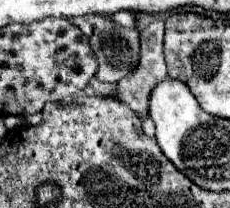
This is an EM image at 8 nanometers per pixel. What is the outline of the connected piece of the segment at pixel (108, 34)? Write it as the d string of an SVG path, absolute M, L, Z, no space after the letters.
M81 16L81 20L71 22L77 24L81 32L85 32L85 36L91 40L91 48L99 60L99 70L95 76L101 82L117 82L135 70L139 62L139 32L135 28L123 28L113 22L111 16Z

